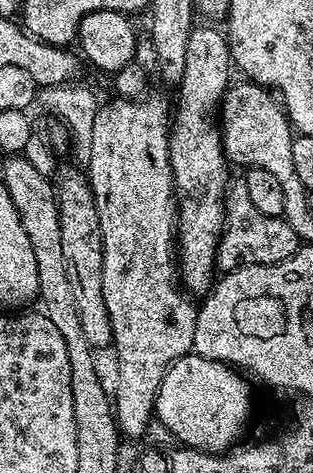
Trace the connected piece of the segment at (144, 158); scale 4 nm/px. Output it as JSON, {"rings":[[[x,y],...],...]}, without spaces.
{"rings":[[[152,92],[137,100],[113,98],[107,104],[99,103],[90,157],[84,164],[100,218],[104,254],[102,293],[114,335],[112,352],[118,355],[118,381],[114,388],[112,384],[114,417],[119,433],[126,438],[131,436],[134,442],[147,435],[149,424],[155,419],[154,407],[164,374],[179,358],[191,355],[198,321],[198,308],[180,287],[176,267],[176,193],[170,165],[168,108],[166,112],[165,98]]]}

